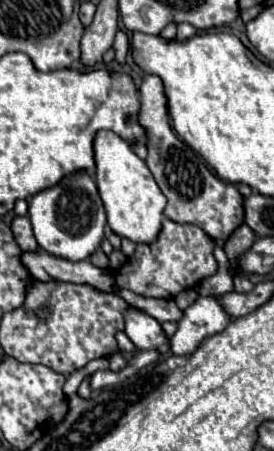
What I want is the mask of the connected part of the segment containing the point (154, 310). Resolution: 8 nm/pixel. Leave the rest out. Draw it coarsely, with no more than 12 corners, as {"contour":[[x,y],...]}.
{"contour":[[120,289],[130,305],[140,307],[160,323],[184,317],[174,299],[148,299]]}

